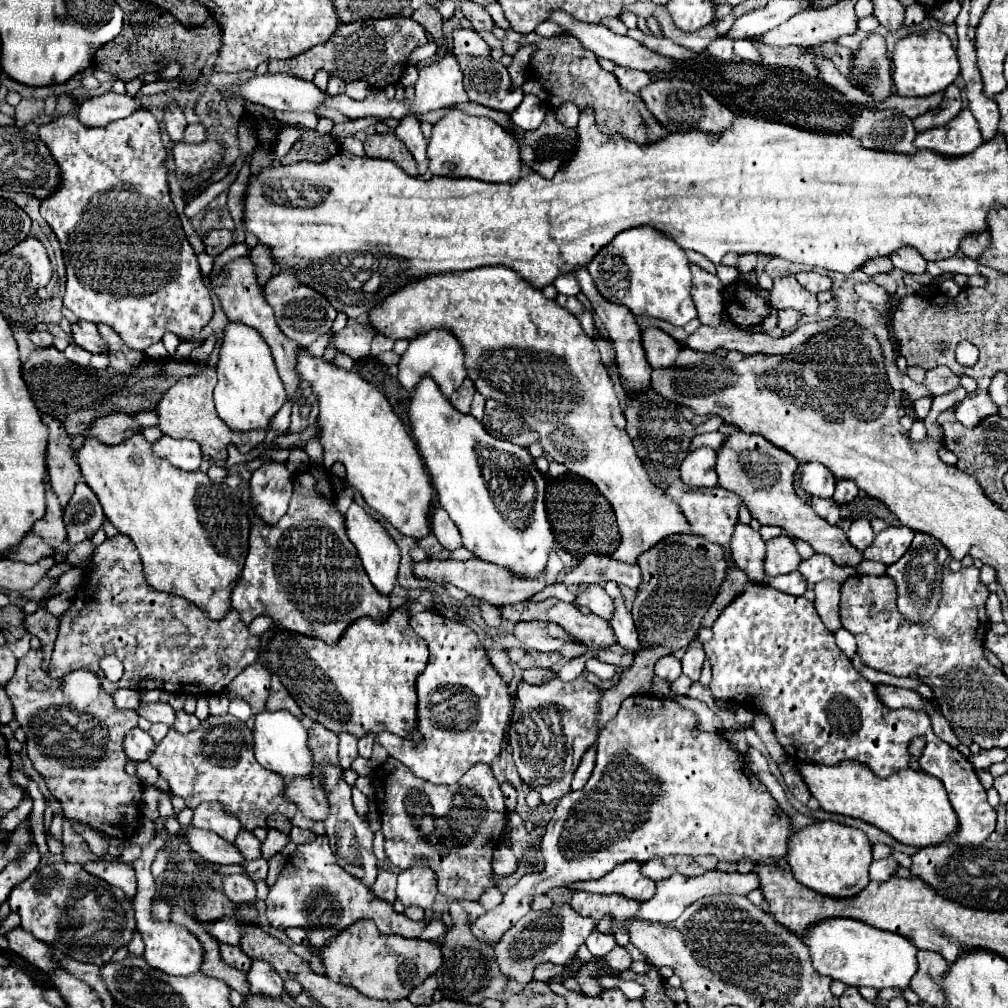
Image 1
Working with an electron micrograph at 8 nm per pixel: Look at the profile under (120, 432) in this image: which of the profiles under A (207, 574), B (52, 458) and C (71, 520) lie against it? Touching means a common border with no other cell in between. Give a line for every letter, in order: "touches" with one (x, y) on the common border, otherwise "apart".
A: touches (105, 443)
B: touches (70, 446)
C: apart

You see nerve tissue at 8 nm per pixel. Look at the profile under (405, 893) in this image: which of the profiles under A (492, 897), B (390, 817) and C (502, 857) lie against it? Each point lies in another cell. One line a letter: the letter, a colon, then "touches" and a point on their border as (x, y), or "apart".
A: apart
B: touches (428, 866)
C: apart

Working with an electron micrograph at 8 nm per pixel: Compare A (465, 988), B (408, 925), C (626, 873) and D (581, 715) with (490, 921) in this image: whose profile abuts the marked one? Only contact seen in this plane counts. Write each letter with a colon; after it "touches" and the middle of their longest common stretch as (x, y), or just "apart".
A: touches (479, 938)
B: apart
C: touches (607, 872)
D: touches (564, 795)

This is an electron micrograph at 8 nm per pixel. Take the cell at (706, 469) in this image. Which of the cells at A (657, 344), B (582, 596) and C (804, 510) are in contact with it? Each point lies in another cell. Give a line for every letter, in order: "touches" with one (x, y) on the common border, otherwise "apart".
A: apart
B: apart
C: touches (715, 468)

